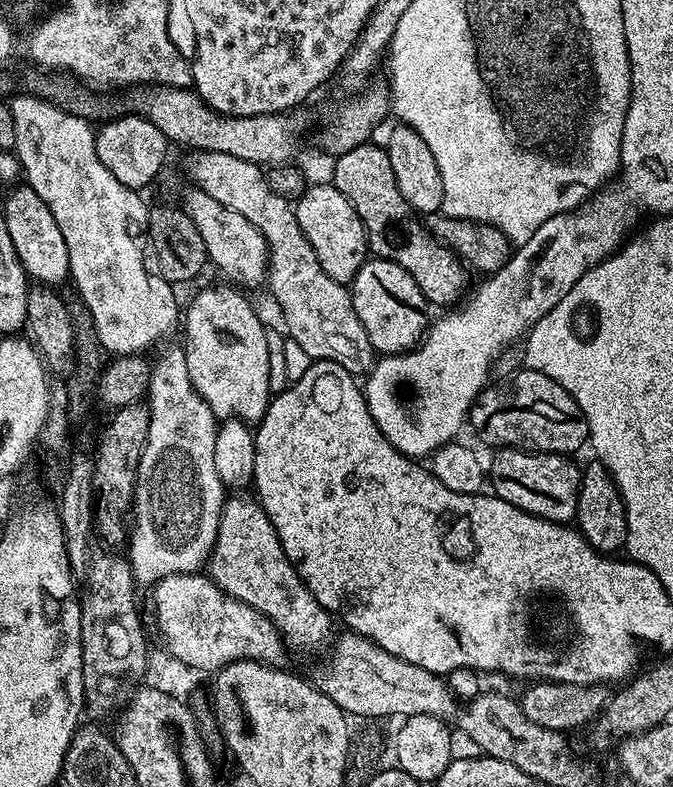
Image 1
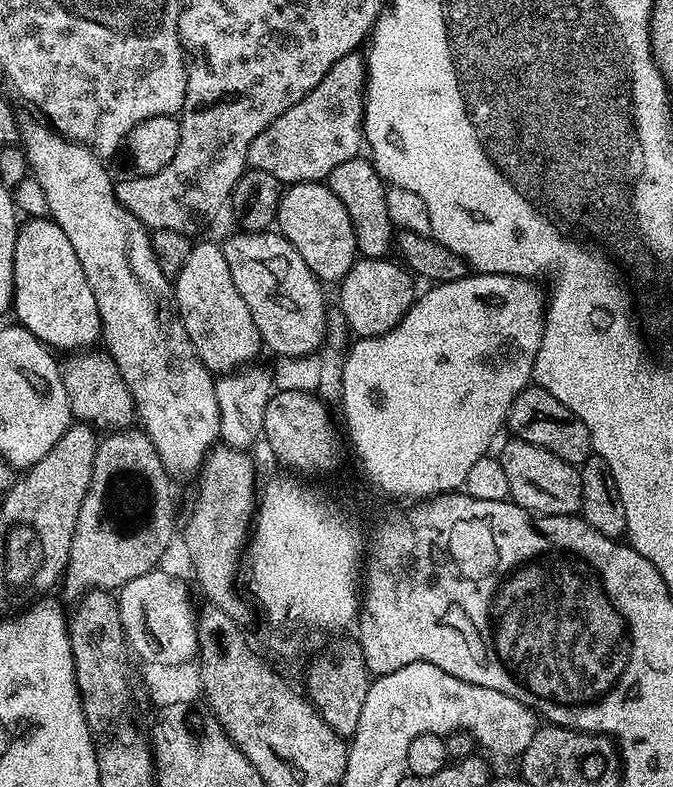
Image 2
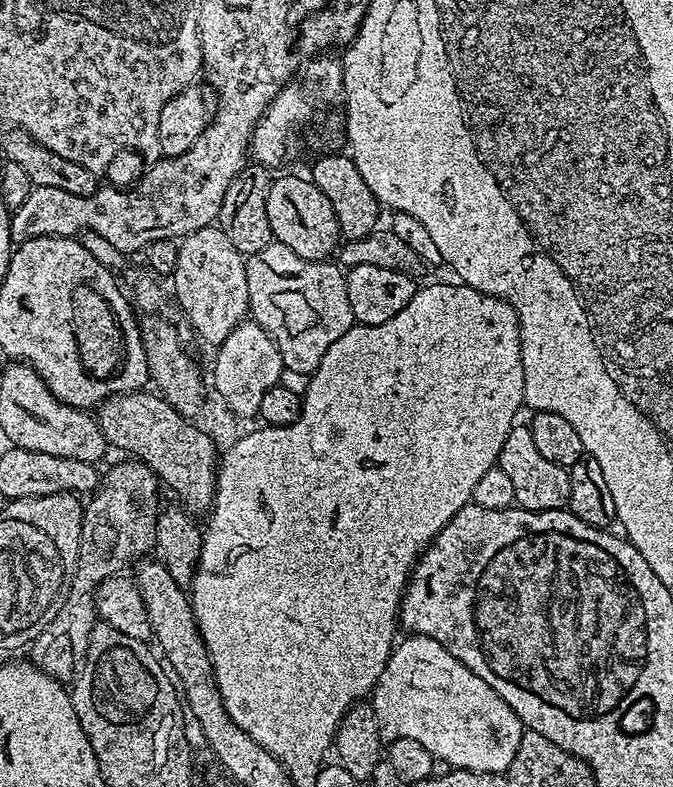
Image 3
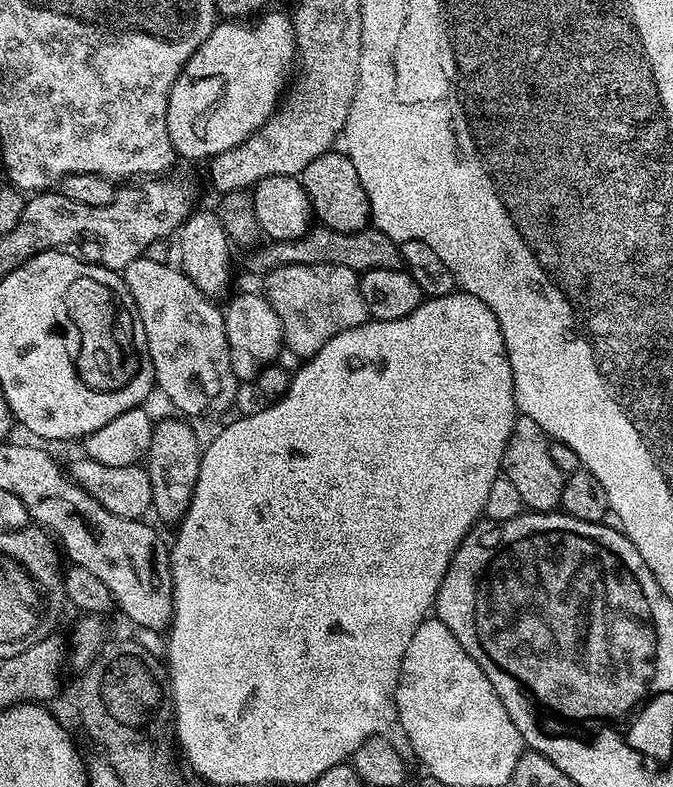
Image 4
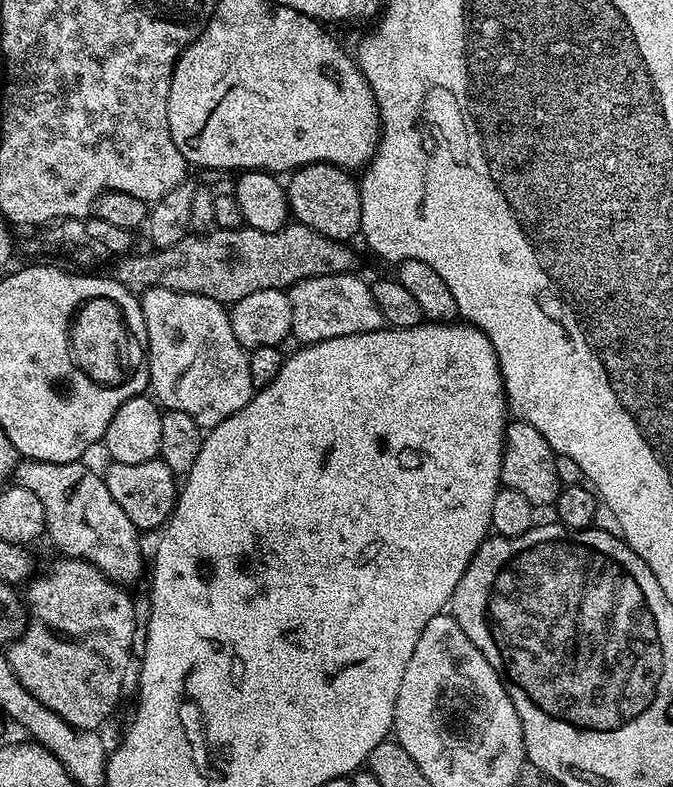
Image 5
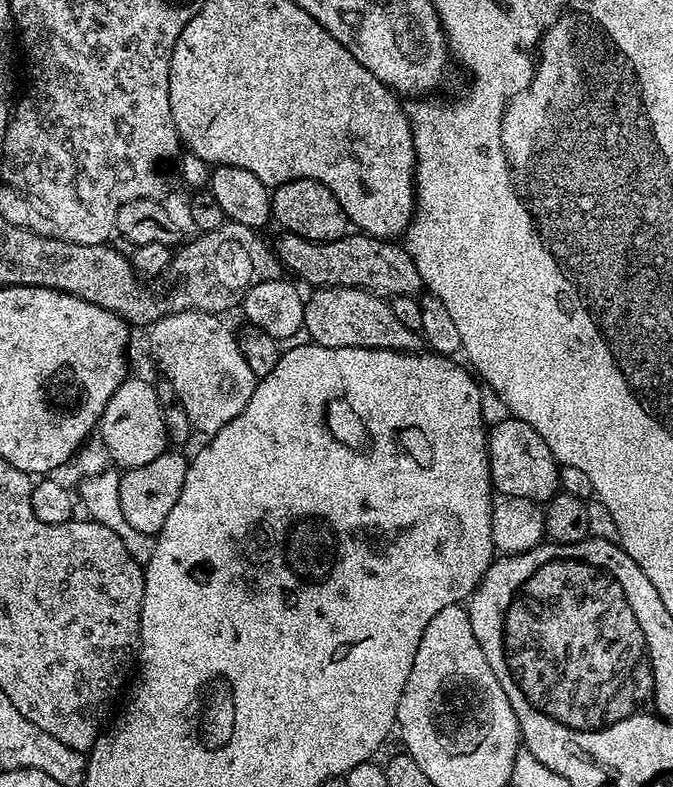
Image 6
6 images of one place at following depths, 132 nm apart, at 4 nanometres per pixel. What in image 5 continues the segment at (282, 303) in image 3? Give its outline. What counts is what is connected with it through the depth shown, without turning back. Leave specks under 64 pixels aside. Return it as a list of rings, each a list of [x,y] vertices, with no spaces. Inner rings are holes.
[[[350,272],[311,276],[287,289],[292,311],[291,335],[297,336],[301,345],[342,338],[346,334],[366,334],[385,327],[382,310],[378,310],[378,302],[374,302],[369,281],[358,277]]]

